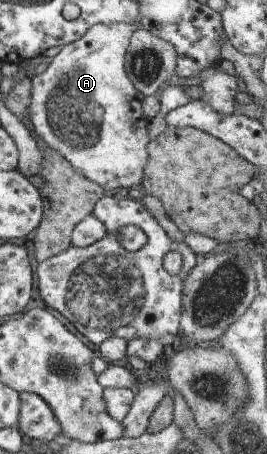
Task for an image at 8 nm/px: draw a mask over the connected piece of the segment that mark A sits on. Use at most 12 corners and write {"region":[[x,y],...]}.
{"region":[[92,26],[32,79],[28,122],[107,194],[151,141],[124,69],[138,28]]}

